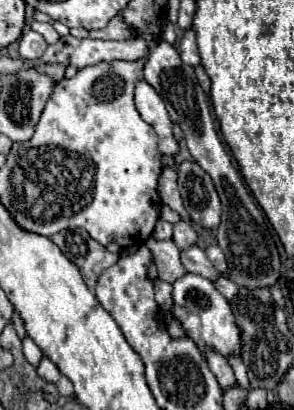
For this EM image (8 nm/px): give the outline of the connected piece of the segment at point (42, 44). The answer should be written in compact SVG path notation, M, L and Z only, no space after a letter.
M34 30L22 34L22 38L20 38L20 56L24 60L32 60L32 62L38 60L46 48L48 48L48 44L46 44L44 36Z

